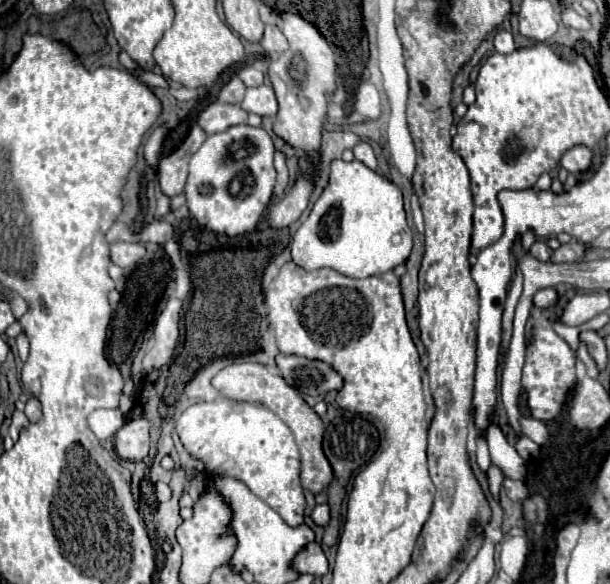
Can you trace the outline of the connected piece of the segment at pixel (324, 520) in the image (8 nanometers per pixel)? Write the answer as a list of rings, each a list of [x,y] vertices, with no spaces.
[[[317,505],[315,511],[313,511],[313,515],[311,515],[311,519],[313,519],[315,525],[325,527],[329,523],[329,507],[327,505]]]

